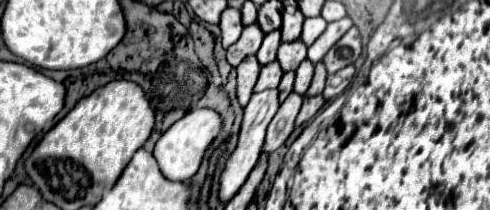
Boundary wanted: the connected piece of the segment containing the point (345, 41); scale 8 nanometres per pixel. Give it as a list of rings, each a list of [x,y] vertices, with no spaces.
[[[351,27],[333,47],[331,51],[325,55],[323,63],[327,65],[329,73],[335,73],[351,63],[355,63],[355,59],[361,55],[361,37],[357,27]]]

